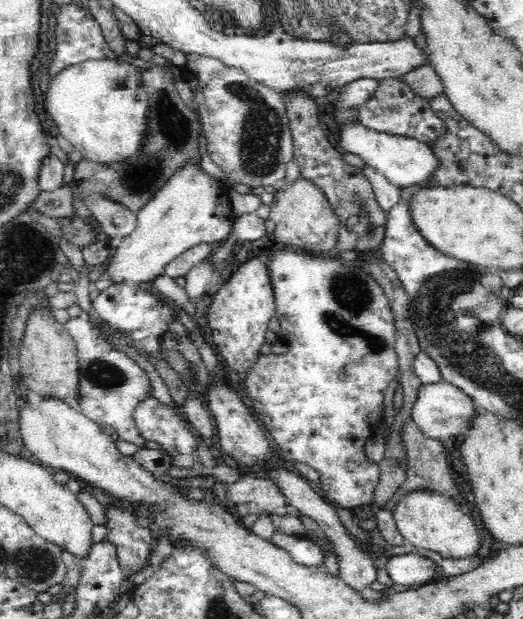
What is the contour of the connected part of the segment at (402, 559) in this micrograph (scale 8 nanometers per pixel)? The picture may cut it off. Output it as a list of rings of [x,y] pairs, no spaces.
[[[406,553],[388,558],[386,570],[396,588],[418,588],[435,579],[436,564],[418,553]]]

